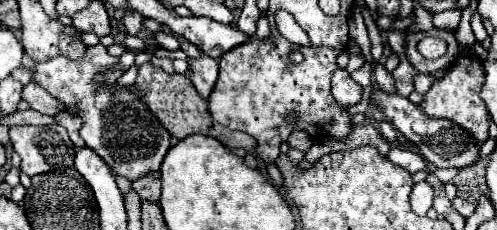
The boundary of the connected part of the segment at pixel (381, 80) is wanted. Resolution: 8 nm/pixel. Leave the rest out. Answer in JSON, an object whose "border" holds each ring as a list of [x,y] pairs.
{"border":[[[372,60],[372,68],[374,68],[374,78],[376,78],[378,88],[384,90],[386,94],[394,94],[394,92],[396,92],[394,78],[392,78],[392,74],[384,68],[384,64],[376,64],[376,62]]]}

